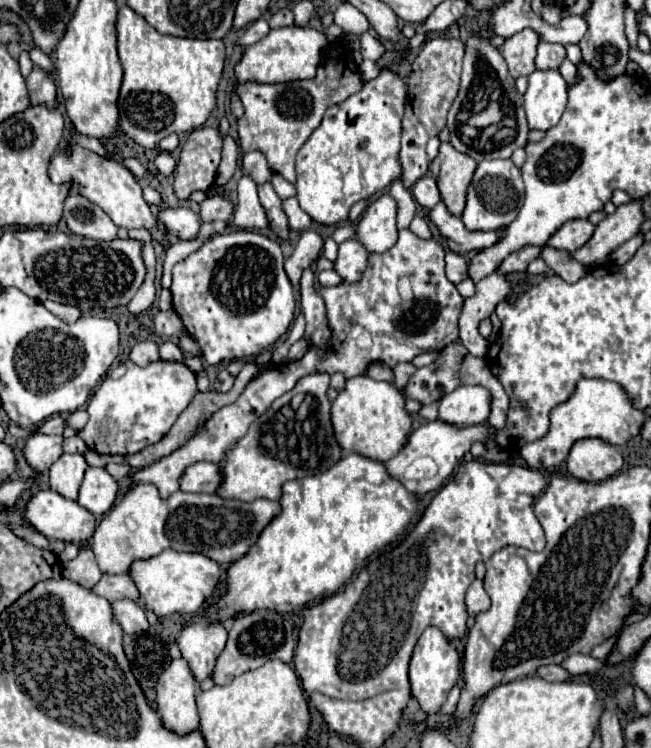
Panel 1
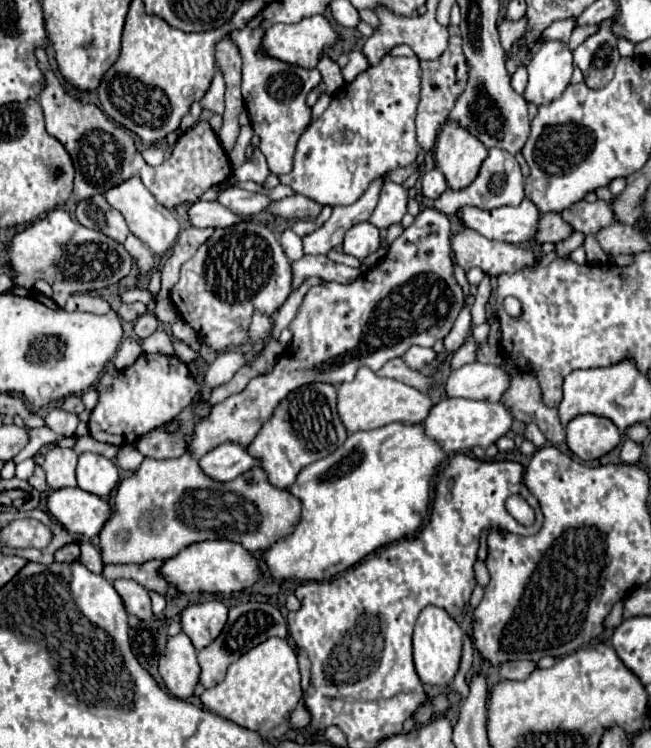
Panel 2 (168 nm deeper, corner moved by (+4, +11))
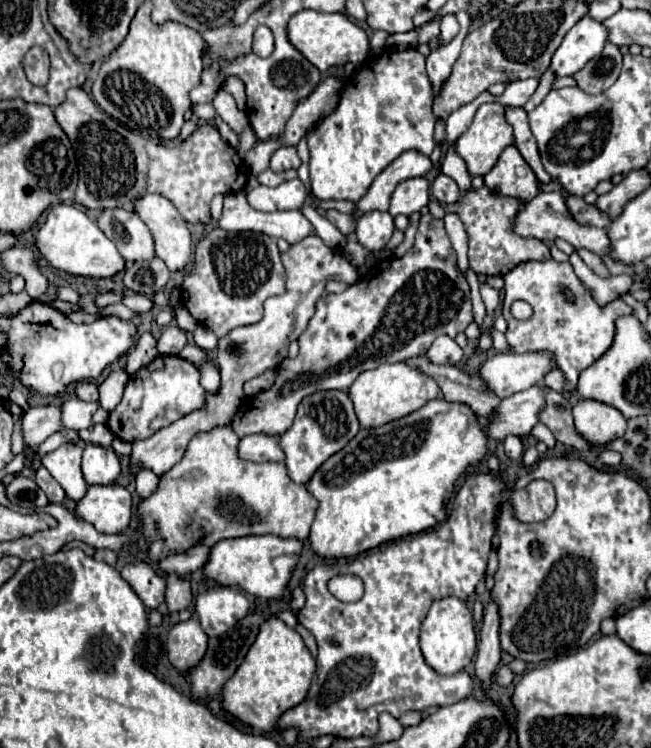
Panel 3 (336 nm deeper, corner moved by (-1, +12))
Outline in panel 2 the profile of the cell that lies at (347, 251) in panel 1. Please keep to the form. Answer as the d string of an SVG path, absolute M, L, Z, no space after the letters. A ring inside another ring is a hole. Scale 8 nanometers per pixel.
M362 221L360 225L354 225L348 229L344 237L344 251L348 255L354 255L358 259L364 259L378 251L380 247L380 229L376 229L370 221Z

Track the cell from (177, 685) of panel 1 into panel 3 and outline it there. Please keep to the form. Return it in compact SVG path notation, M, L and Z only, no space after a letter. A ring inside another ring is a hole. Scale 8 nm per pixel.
M191 618L187 622L179 622L171 628L167 638L167 654L171 666L187 676L191 668L195 668L207 650L207 636L199 626L197 618Z

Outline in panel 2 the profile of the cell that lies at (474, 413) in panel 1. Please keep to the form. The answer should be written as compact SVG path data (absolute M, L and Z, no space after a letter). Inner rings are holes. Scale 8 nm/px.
M474 361L450 373L446 383L448 397L500 401L510 385L510 375L504 367Z

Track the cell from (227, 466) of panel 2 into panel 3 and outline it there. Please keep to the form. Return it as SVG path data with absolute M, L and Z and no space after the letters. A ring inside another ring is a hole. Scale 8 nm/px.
M245 436L239 440L239 458L249 462L283 462L283 452L273 436Z

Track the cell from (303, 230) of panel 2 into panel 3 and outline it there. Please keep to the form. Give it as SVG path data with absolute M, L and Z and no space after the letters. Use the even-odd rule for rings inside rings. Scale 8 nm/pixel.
M317 234L305 236L301 242L293 244L287 254L281 256L283 266L287 270L287 292L269 298L265 302L265 314L257 324L249 326L239 326L229 336L223 336L217 344L217 362L221 370L221 388L215 396L205 396L205 406L197 408L183 418L175 420L173 424L157 430L151 438L133 442L133 452L131 452L131 462L129 468L135 474L137 464L143 464L151 468L157 476L161 472L167 472L181 460L185 454L185 448L189 440L199 434L199 432L209 432L217 426L229 424L229 420L235 416L237 408L243 402L243 382L251 380L253 376L259 376L267 368L275 368L281 364L281 360L287 356L287 346L289 340L297 338L309 320L313 316L313 308L319 296L325 292L327 280L341 280L345 284L355 284L359 280L359 272L353 264L349 264L339 250L331 250L323 244L323 240Z

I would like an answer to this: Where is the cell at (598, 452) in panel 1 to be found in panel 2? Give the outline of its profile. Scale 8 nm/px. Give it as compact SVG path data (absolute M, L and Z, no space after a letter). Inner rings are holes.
M584 413L566 425L566 443L582 461L594 461L620 443L620 431L610 419Z

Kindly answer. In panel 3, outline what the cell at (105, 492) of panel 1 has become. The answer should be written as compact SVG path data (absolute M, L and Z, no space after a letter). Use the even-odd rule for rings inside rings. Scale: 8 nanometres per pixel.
M89 444L83 452L83 478L87 484L111 486L121 476L121 462L113 448Z

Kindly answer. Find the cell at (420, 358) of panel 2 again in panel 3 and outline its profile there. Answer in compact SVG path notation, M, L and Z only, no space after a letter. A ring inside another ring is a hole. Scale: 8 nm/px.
M439 336L427 350L425 358L433 364L457 364L463 358L463 350L449 336Z

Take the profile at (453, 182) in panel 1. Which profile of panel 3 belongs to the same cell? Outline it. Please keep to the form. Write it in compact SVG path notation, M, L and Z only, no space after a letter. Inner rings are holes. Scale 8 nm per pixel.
M495 102L481 104L469 128L455 142L455 152L465 160L467 172L471 178L485 176L497 164L497 158L503 152L503 148L513 144L513 132L509 124L505 124L505 118L501 116L501 112L503 112L503 104L495 104Z

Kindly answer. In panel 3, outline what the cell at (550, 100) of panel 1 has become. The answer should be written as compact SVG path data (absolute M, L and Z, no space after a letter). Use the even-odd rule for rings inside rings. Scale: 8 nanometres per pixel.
M585 16L581 18L563 38L561 46L555 50L549 72L557 78L573 76L579 72L593 56L597 56L607 42L607 32L601 22Z

